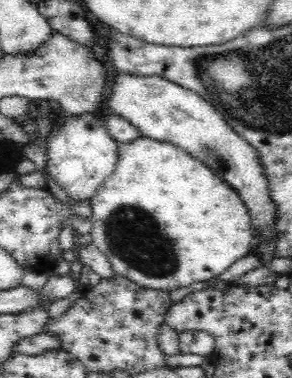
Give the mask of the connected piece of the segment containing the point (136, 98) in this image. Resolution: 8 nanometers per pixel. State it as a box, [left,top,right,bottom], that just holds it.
[108,73,275,266]

